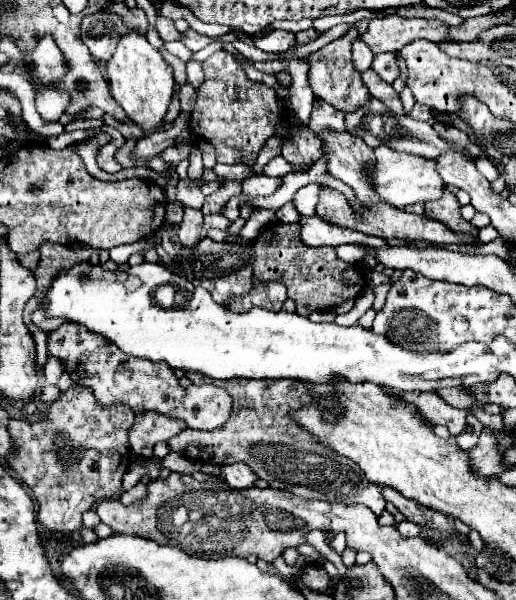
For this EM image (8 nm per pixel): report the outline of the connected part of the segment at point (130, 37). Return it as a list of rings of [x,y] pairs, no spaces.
[[[130,29],[130,33],[118,39],[118,47],[112,59],[106,63],[106,77],[112,97],[120,103],[132,123],[142,127],[146,135],[162,129],[162,119],[174,93],[174,75],[172,67],[160,57],[160,53],[146,41],[142,33]]]

